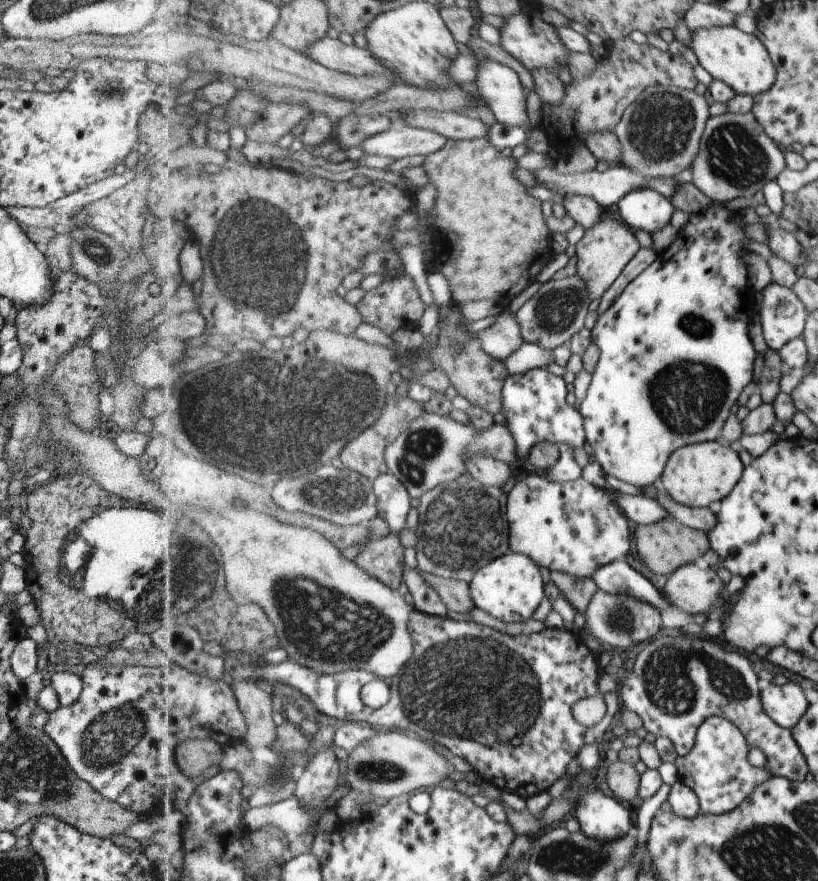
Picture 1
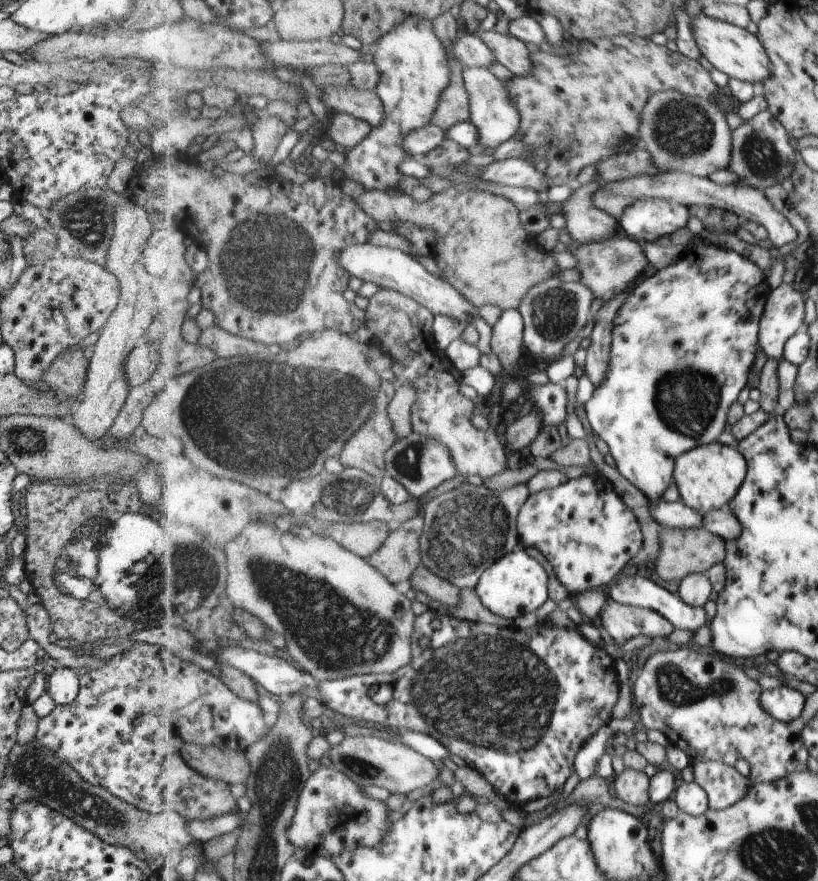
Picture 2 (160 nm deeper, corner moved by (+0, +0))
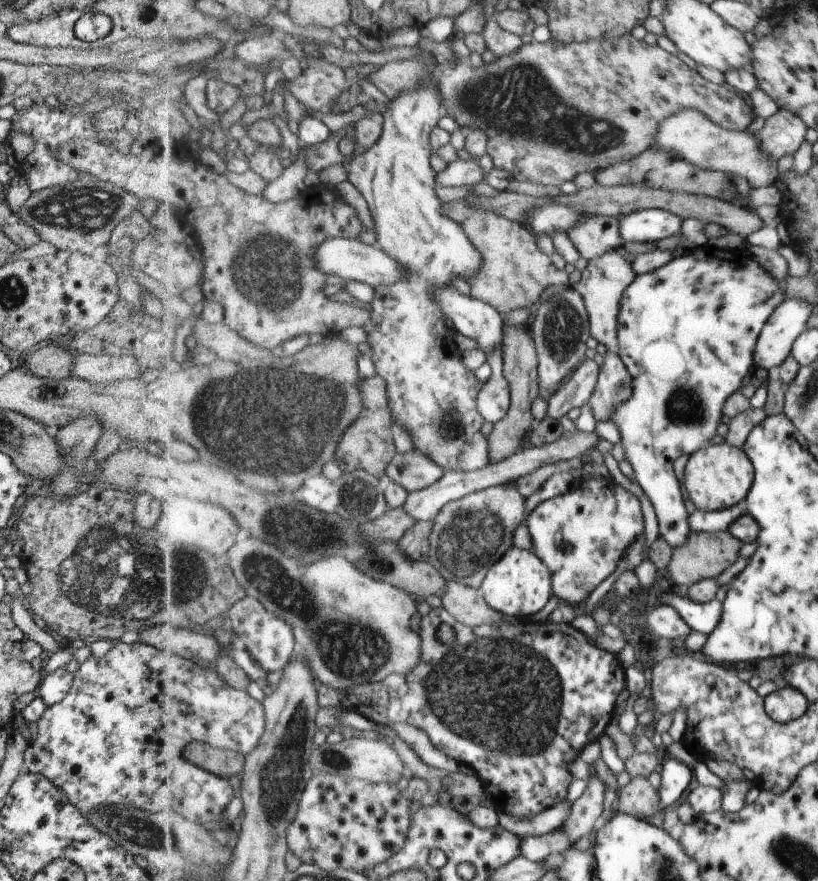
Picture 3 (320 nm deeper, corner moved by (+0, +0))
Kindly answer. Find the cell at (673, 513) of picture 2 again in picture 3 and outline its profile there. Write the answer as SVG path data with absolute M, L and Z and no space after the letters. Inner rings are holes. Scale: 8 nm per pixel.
M746 502L732 509L722 511L704 511L697 509L691 515L691 526L693 531L710 533L723 533L730 531L734 522L740 521L744 514L748 513Z

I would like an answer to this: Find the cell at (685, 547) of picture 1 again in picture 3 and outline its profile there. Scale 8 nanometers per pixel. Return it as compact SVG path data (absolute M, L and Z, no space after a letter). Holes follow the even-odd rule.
M693 531L687 546L674 548L674 557L669 569L670 576L674 584L686 585L689 588L707 579L717 579L740 560L744 545L745 543L730 531L723 533Z

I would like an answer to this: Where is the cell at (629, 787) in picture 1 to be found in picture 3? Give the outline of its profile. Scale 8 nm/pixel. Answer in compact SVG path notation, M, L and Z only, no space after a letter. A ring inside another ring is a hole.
M636 776L620 792L620 812L640 819L662 813L661 796L648 778Z

